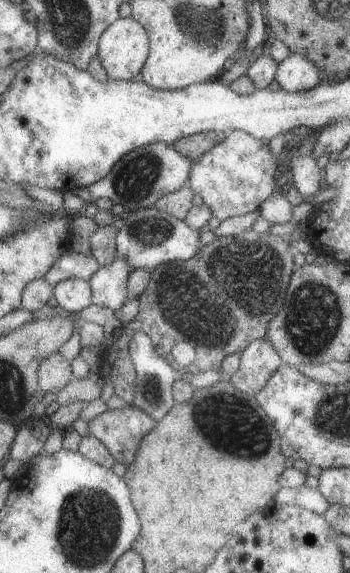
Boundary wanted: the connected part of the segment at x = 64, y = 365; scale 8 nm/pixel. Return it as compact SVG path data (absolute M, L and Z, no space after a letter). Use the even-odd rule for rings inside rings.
M54 352L39 361L37 383L40 393L56 393L73 379L71 366L65 357Z

